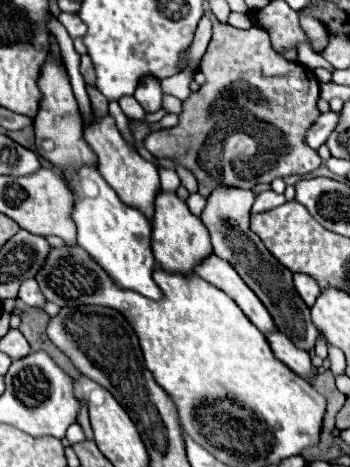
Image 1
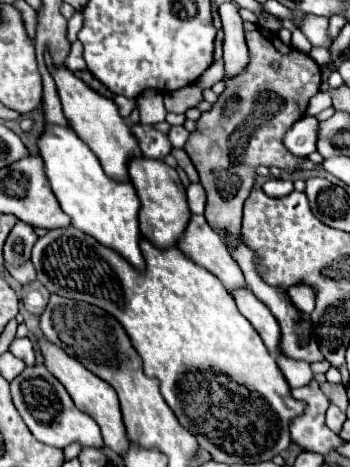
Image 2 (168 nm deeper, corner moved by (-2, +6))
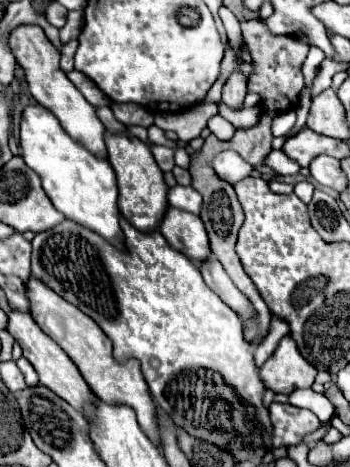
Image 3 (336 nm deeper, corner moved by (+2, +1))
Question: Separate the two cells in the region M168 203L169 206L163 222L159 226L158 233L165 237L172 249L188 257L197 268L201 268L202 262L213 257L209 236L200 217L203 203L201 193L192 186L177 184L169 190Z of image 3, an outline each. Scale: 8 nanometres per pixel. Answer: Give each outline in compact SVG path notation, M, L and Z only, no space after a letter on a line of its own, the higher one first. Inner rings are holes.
M177 186L170 188L168 194L170 207L200 216L203 198L192 186Z
M168 206L158 233L172 249L188 257L197 268L213 257L209 236L201 217Z

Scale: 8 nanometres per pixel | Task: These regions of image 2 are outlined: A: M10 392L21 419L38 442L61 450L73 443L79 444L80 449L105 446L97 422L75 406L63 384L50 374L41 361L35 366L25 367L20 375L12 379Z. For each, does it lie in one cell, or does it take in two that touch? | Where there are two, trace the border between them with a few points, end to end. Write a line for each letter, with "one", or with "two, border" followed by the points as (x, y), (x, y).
A: one

